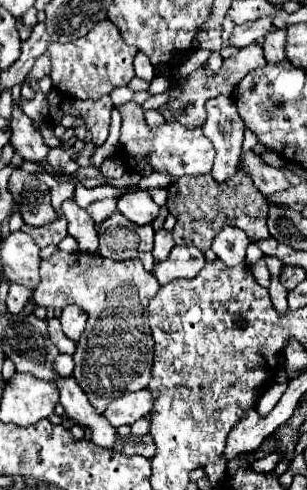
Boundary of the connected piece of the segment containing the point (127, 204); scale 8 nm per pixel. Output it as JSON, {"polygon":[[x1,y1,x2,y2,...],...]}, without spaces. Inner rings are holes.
{"polygon":[[134,190,134,192,128,192,128,194,120,196,118,198,118,210,128,220,132,220,134,224,140,224,140,226,148,224,148,222,154,222,154,218,160,212,158,204,144,190]]}

